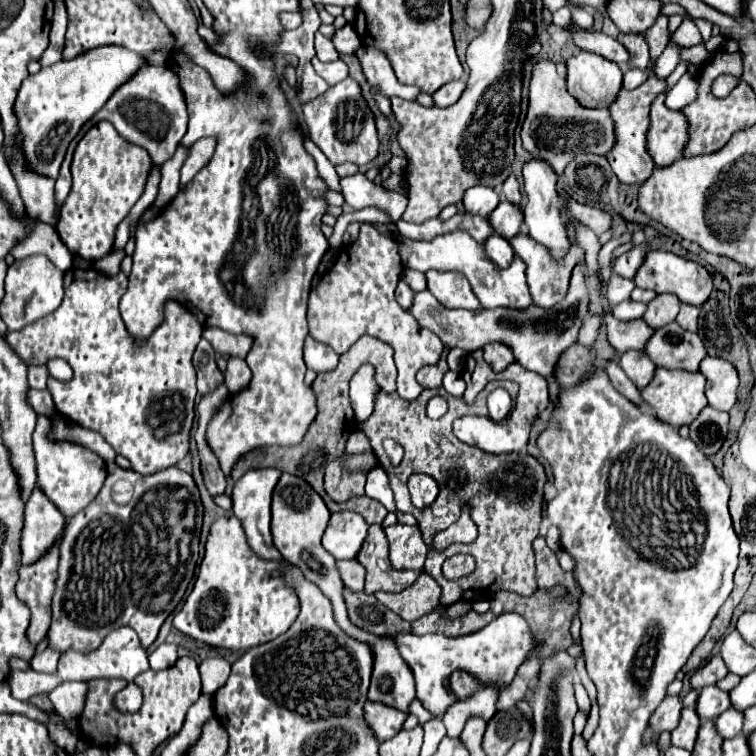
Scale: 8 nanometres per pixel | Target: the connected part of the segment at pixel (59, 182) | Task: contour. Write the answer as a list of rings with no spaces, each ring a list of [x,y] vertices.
[[[64,165],[60,169],[60,175],[56,179],[56,189],[54,189],[54,197],[56,197],[56,207],[60,209],[62,203],[66,201],[68,193],[70,193],[70,185],[72,185],[72,177],[70,177],[70,169]]]

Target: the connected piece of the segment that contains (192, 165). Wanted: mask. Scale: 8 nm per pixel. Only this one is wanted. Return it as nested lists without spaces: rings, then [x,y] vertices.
[[[212,137],[200,139],[190,147],[190,155],[180,171],[180,187],[184,187],[184,183],[188,183],[188,179],[192,179],[192,175],[196,175],[196,171],[200,171],[200,167],[204,167],[208,159],[212,159],[214,147],[216,147],[216,141]]]

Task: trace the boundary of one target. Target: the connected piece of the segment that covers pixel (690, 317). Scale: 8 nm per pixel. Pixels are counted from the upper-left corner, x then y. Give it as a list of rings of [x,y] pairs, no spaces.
[[[680,305],[680,311],[676,315],[676,323],[684,327],[686,331],[696,331],[698,329],[698,313],[700,309],[694,305]]]

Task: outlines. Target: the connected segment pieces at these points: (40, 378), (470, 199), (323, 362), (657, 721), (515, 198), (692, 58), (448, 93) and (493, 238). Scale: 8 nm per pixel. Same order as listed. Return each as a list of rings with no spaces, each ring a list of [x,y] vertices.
[[[30,367],[28,369],[28,385],[32,389],[46,389],[46,373],[48,369],[46,367]]]
[[[476,185],[476,187],[470,187],[470,189],[464,193],[462,203],[464,203],[464,209],[466,209],[468,213],[488,217],[500,201],[498,201],[498,195],[496,195],[494,189],[484,187],[484,185]]]
[[[306,337],[304,343],[304,363],[308,369],[316,373],[332,371],[338,365],[338,353],[328,345],[316,343],[312,337]]]
[[[666,697],[650,719],[648,731],[644,733],[644,743],[654,743],[660,737],[660,733],[672,731],[680,721],[680,709],[680,697]]]
[[[510,175],[510,179],[504,181],[504,187],[502,189],[504,189],[504,195],[506,195],[506,199],[510,203],[516,203],[518,207],[522,207],[522,195],[518,191],[518,181],[516,181],[514,175]]]
[[[696,45],[696,47],[680,47],[680,61],[688,61],[694,65],[704,63],[704,59],[708,57],[708,51],[704,49],[704,45]]]
[[[452,81],[452,83],[446,83],[444,87],[440,87],[436,93],[432,93],[432,99],[434,99],[434,107],[450,107],[452,103],[456,103],[464,91],[466,83],[464,81]]]
[[[490,235],[484,241],[484,253],[486,257],[500,269],[508,267],[512,257],[514,257],[514,249],[510,247],[510,243],[506,239],[502,239],[500,235]]]

